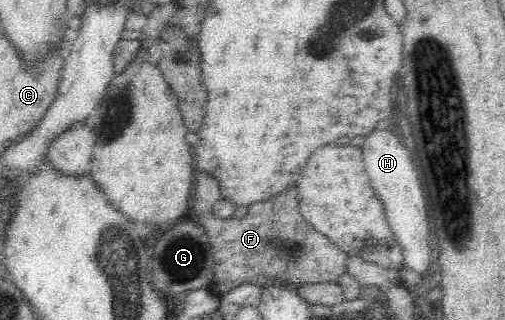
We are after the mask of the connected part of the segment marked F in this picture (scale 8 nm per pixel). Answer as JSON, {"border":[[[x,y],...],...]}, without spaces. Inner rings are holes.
{"border":[[[195,172],[187,216],[197,221],[209,235],[214,258],[214,275],[206,287],[214,296],[222,297],[242,284],[252,282],[258,277],[266,277],[271,282],[295,287],[304,284],[338,282],[347,273],[348,254],[340,251],[328,238],[306,222],[298,206],[298,188],[290,186],[273,198],[254,203],[241,218],[219,218],[214,216],[212,207],[220,200],[218,180],[206,172]]]}

